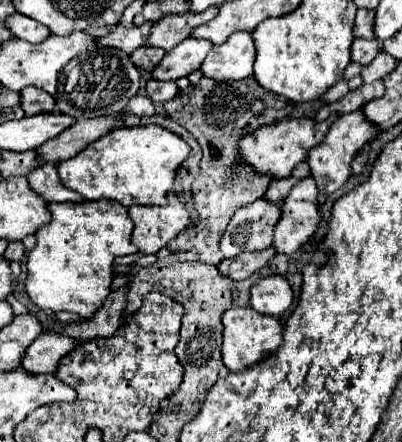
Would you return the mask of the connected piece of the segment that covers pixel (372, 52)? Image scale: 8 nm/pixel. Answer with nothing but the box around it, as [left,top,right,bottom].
[352,40,380,64]

